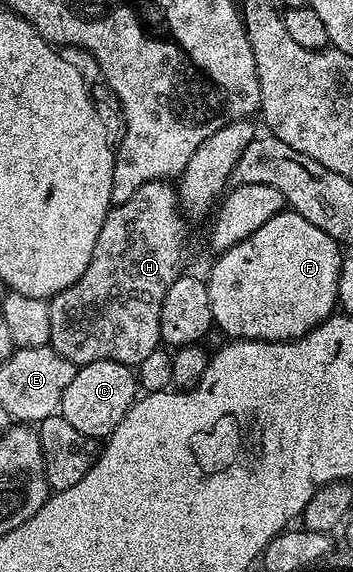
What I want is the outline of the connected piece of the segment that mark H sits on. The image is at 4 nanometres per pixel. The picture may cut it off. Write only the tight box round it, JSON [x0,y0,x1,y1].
[48,179,189,369]

